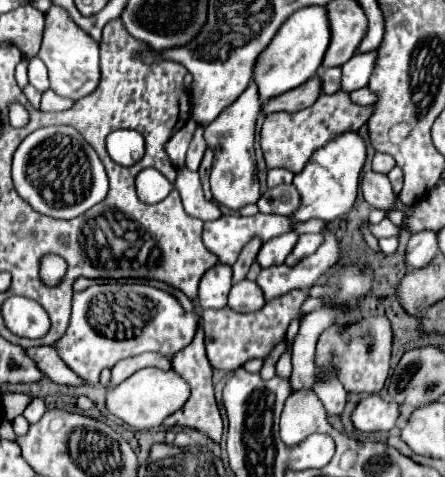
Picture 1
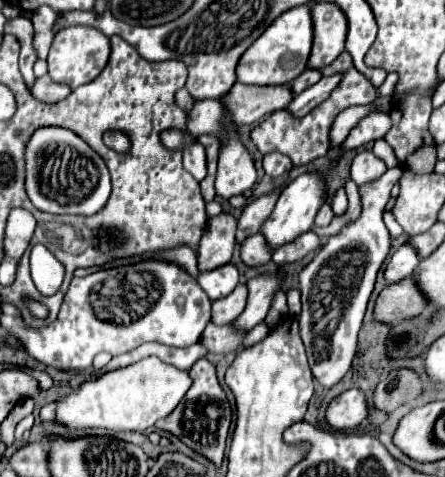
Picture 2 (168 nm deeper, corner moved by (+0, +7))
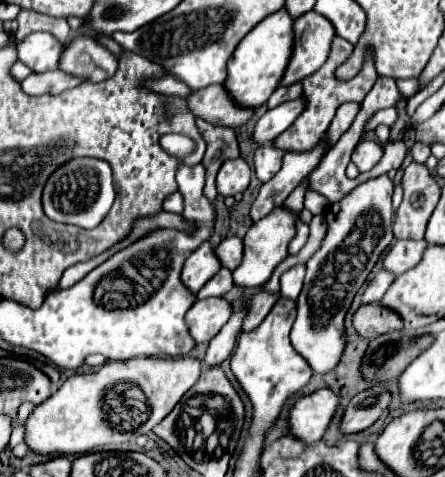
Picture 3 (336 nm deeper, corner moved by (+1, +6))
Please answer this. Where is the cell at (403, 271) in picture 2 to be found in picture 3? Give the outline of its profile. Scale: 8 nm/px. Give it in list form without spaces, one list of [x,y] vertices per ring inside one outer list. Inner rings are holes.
[[[380,270],[366,286],[364,296],[362,296],[362,304],[370,304],[376,302],[378,298],[382,298],[382,294],[386,294],[386,290],[390,288],[390,284],[396,280],[396,274],[392,274],[390,270]]]

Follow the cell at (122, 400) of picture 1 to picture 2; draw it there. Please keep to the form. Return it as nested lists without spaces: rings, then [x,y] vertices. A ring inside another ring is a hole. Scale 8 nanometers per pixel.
[[[145,357],[133,365],[107,371],[97,379],[81,383],[69,395],[57,401],[53,421],[69,429],[103,427],[115,433],[147,431],[155,425],[155,421],[167,417],[177,407],[189,387],[191,377],[187,371],[167,365],[157,357]]]

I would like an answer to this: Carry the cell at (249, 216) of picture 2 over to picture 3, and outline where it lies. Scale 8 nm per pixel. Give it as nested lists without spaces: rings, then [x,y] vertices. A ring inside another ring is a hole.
[[[324,140],[314,150],[310,150],[310,154],[286,152],[280,172],[260,188],[256,200],[250,208],[252,222],[258,222],[260,218],[264,218],[274,206],[280,206],[288,198],[288,194],[300,184],[300,180],[306,174],[310,174],[314,170],[314,166],[318,166],[322,152],[324,152]]]

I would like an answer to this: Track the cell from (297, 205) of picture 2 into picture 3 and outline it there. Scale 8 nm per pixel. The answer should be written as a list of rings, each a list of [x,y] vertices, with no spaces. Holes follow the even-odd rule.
[[[276,206],[268,216],[250,226],[250,230],[244,236],[244,260],[234,270],[234,284],[252,288],[252,286],[264,286],[268,282],[272,270],[288,256],[288,244],[296,236],[298,218],[300,216],[296,212],[284,206]]]

